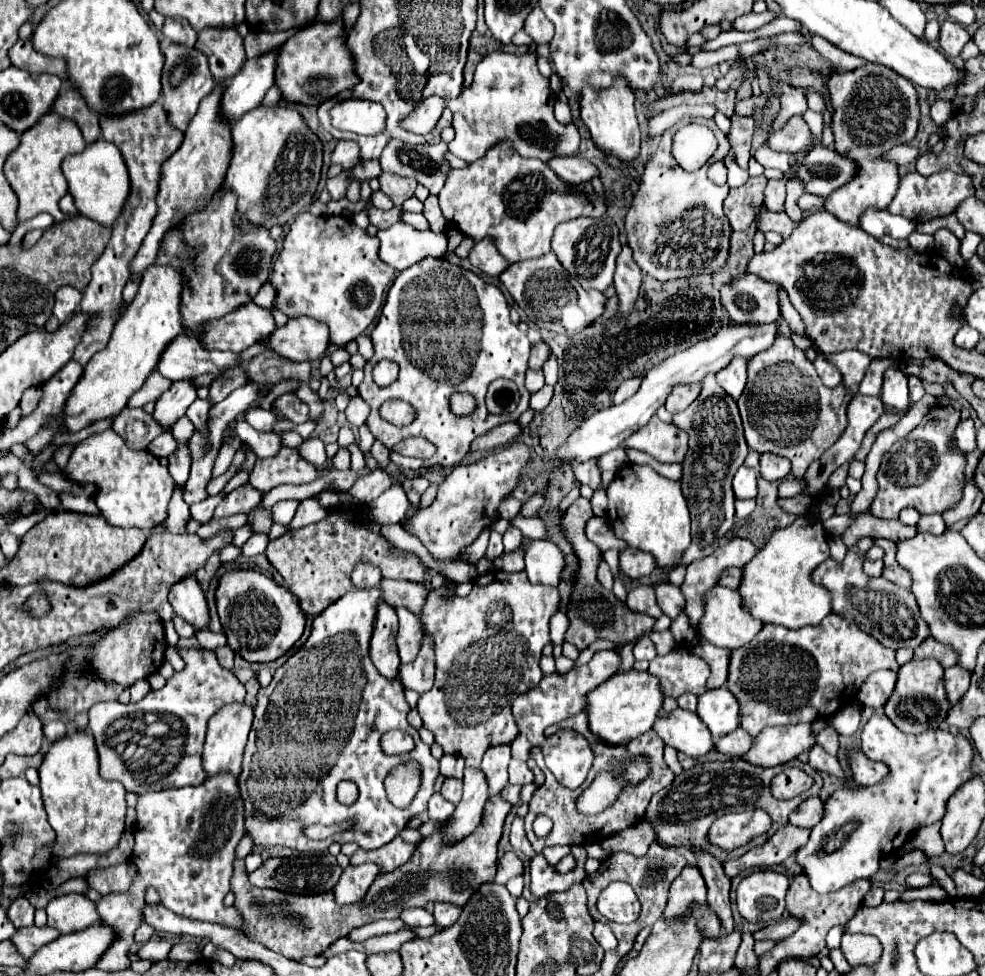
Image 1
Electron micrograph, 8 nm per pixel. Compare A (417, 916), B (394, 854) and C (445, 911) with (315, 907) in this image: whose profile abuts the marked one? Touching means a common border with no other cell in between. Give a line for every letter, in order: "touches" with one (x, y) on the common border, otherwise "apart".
A: touches (410, 907)
B: touches (400, 866)
C: touches (449, 902)

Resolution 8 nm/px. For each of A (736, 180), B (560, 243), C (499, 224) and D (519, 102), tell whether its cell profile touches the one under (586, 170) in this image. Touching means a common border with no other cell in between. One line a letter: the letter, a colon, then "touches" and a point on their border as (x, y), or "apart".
A: apart
B: apart
C: touches (561, 177)
D: touches (562, 156)

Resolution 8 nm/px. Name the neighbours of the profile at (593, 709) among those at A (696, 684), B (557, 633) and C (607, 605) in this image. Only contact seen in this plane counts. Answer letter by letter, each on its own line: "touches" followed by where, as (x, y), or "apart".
A: touches (657, 680)
B: apart
C: apart

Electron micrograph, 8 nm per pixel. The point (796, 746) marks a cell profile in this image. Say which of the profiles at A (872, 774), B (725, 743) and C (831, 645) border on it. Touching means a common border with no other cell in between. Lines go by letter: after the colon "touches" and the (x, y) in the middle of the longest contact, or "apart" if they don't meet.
A: apart
B: touches (748, 748)
C: touches (781, 725)

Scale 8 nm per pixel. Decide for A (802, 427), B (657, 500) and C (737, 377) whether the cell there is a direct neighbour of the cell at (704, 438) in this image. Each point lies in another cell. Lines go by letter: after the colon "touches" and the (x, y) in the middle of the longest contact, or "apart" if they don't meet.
A: touches (742, 426)
B: touches (690, 521)
C: touches (723, 389)

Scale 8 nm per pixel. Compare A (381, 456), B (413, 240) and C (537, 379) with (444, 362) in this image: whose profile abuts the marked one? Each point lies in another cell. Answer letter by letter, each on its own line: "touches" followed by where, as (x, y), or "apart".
A: touches (385, 446)
B: touches (419, 261)
C: touches (524, 383)

